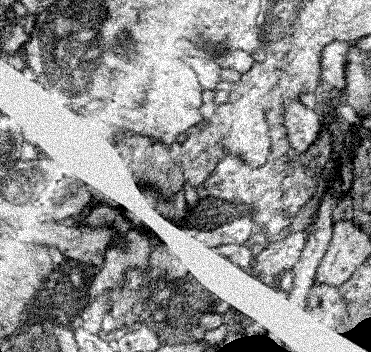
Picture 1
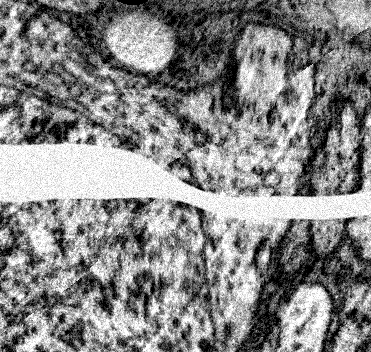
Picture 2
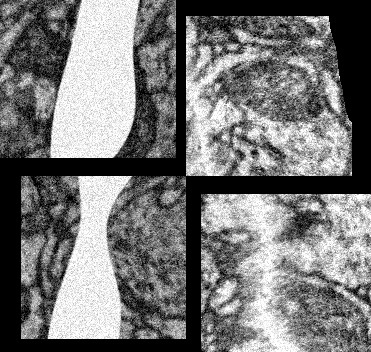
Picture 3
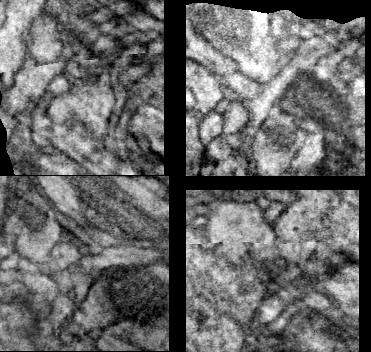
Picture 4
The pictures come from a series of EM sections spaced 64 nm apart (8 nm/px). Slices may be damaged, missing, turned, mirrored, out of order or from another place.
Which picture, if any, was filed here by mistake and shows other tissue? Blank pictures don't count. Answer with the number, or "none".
2

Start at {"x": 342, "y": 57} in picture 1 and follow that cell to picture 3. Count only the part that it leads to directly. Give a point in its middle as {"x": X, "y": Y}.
{"x": 249, "y": 349}

